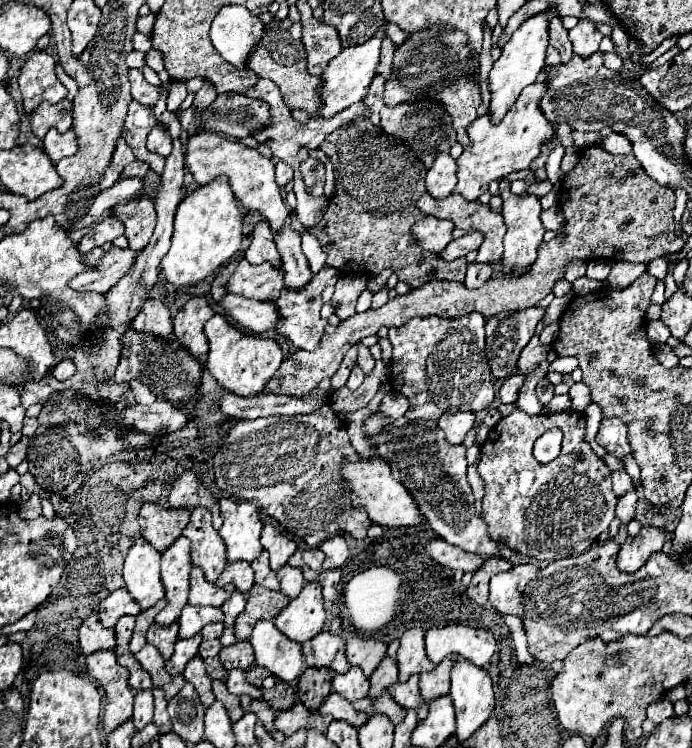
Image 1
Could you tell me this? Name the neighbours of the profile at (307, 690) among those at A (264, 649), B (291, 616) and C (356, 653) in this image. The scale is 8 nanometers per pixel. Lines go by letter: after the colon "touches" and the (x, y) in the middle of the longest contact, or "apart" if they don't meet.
A: touches (300, 676)
B: apart
C: apart

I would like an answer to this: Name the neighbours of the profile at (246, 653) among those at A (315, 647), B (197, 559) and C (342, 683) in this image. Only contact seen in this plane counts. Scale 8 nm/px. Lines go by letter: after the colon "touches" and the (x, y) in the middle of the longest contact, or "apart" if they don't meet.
A: apart
B: apart
C: apart

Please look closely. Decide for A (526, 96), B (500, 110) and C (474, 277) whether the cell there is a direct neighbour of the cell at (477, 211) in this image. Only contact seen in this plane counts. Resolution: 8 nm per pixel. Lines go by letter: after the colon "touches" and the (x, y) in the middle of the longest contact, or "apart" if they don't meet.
A: touches (464, 197)
B: apart
C: touches (485, 263)

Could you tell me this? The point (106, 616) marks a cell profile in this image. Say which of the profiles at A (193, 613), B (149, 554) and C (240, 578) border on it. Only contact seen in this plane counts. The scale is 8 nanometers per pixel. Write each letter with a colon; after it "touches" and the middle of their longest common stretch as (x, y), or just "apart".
A: apart
B: touches (132, 598)
C: apart

